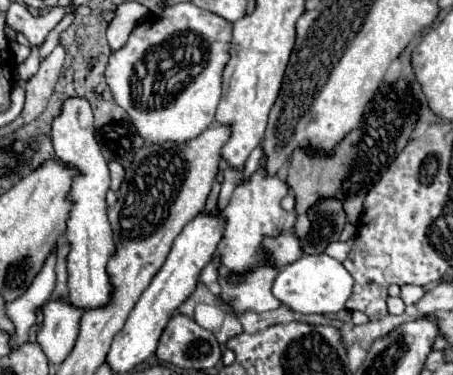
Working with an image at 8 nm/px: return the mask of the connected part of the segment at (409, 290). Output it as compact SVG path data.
M403 285L401 287L401 299L405 305L415 305L425 293L425 287L417 287L417 285Z

